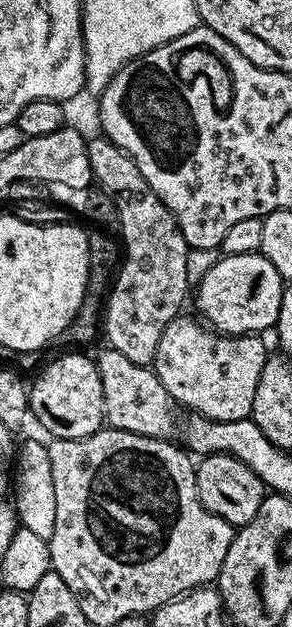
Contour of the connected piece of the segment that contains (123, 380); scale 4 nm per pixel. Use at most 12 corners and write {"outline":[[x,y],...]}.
{"outline":[[104,348],[104,421],[173,437],[177,407],[155,369]]}

